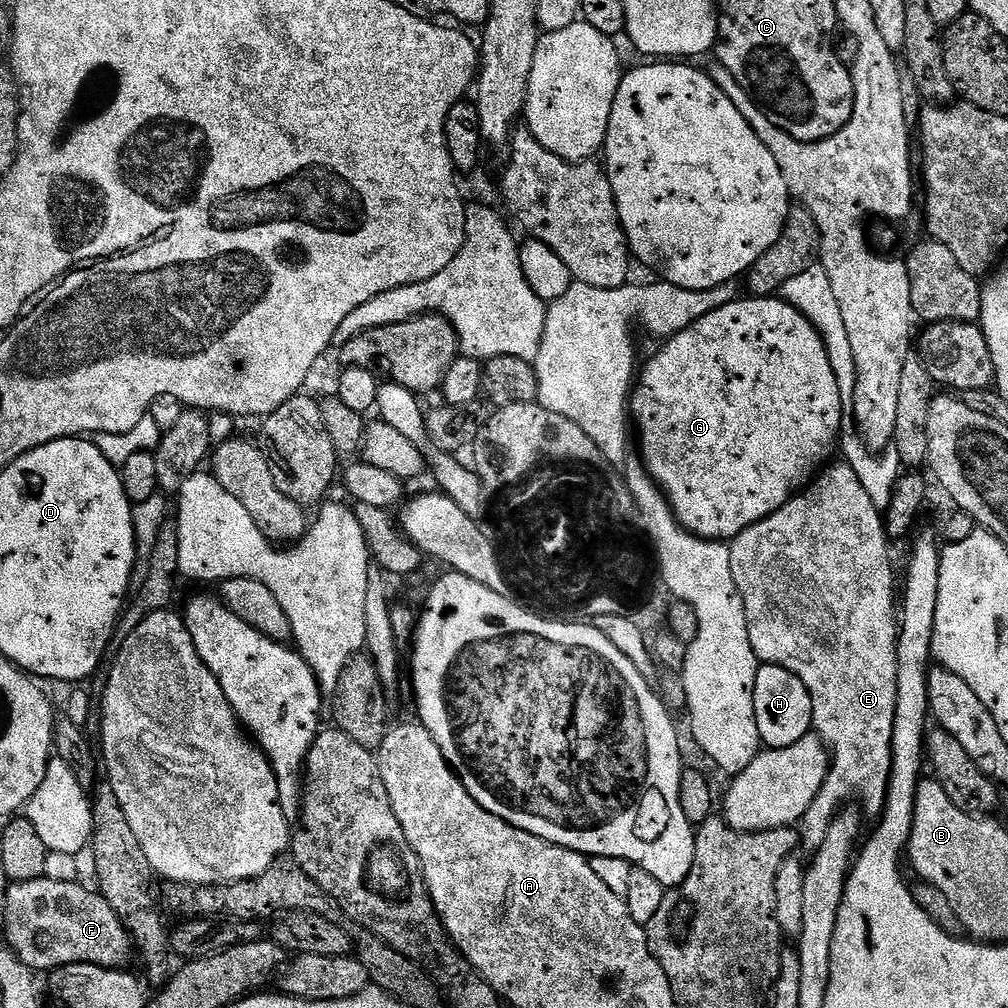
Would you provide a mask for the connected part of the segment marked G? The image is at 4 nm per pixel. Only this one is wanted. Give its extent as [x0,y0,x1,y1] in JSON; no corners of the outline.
[630,298,843,542]

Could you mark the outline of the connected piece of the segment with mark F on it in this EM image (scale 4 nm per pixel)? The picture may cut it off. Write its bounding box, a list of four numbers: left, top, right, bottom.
[2,880,134,974]

